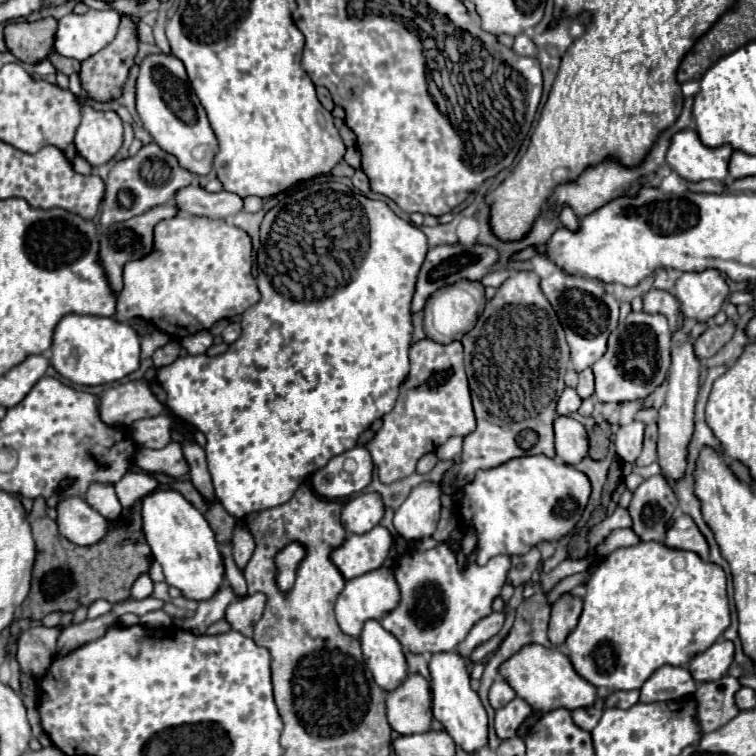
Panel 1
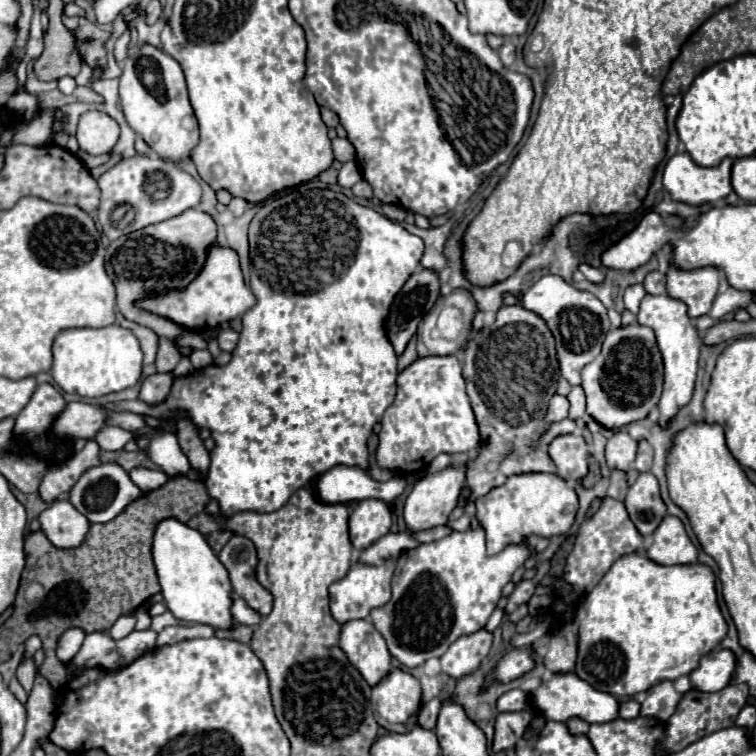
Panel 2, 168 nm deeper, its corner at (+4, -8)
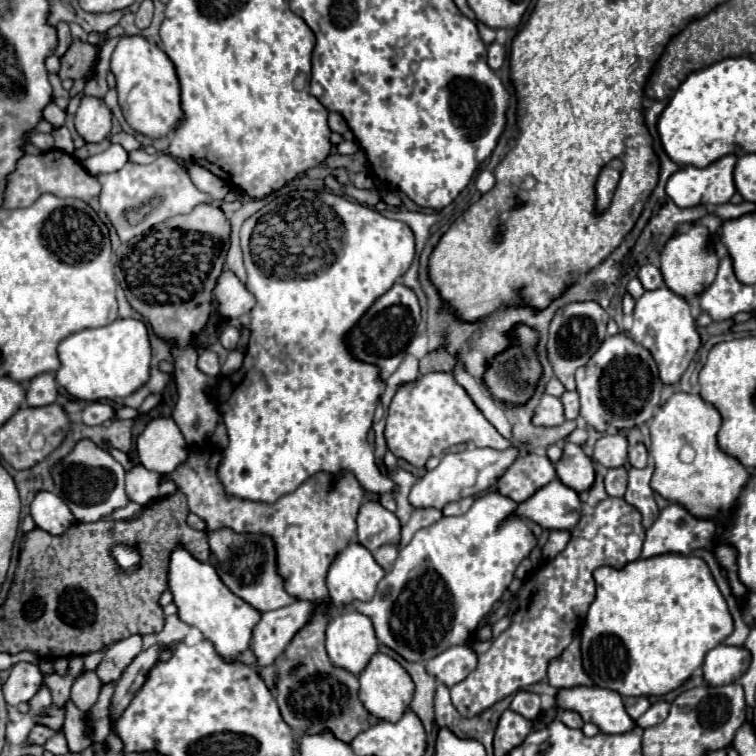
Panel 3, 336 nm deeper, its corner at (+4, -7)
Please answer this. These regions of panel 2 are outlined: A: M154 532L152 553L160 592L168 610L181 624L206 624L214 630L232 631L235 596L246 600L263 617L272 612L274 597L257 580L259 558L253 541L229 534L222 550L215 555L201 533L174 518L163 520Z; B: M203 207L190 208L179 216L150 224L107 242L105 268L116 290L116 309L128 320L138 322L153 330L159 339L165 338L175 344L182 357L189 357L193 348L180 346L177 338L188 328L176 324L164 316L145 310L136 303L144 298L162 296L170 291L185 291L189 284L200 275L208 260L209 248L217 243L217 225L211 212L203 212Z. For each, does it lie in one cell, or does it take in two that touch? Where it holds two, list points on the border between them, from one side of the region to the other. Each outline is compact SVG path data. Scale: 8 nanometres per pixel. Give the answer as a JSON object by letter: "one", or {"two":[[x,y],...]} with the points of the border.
{"A":{"two":[[218,555],[217,558],[227,572],[231,592],[234,596]]},"B":"one"}

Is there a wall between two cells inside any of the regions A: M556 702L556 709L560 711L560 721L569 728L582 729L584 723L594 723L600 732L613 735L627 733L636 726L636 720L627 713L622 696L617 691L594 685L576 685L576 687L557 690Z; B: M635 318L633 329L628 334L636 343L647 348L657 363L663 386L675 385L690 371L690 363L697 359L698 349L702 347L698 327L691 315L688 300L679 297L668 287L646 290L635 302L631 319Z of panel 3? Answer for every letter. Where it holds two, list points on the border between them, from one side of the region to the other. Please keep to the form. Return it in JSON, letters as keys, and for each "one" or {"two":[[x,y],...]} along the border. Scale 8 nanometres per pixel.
{"A":{"two":[[560,712],[563,710],[574,710],[584,722]]},"B":"one"}

